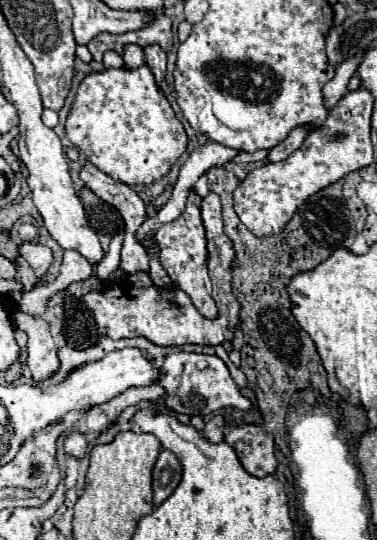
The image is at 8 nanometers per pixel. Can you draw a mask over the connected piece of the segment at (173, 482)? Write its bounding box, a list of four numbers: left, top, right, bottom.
[153,449,183,507]

